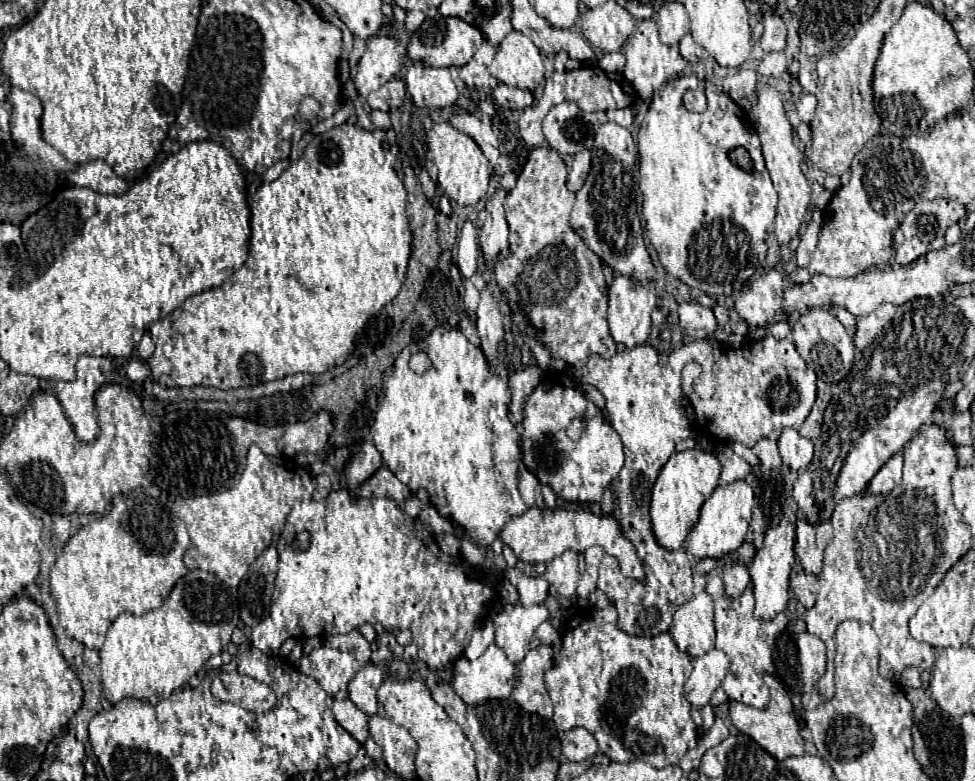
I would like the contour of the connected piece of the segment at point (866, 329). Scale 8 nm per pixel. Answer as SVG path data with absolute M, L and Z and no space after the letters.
M882 304L872 314L856 320L856 334L854 334L854 346L856 346L856 358L858 354L874 340L874 336L894 318L896 306Z

